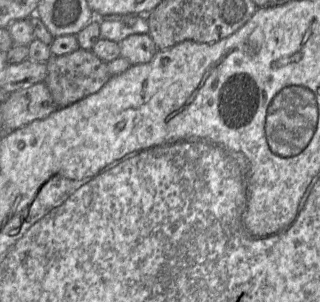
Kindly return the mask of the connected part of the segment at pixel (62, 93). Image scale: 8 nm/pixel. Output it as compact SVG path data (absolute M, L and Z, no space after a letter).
M80 47L69 54L52 55L46 62L46 66L47 76L43 82L48 87L58 109L98 92L111 78L107 63L99 59L92 51Z

